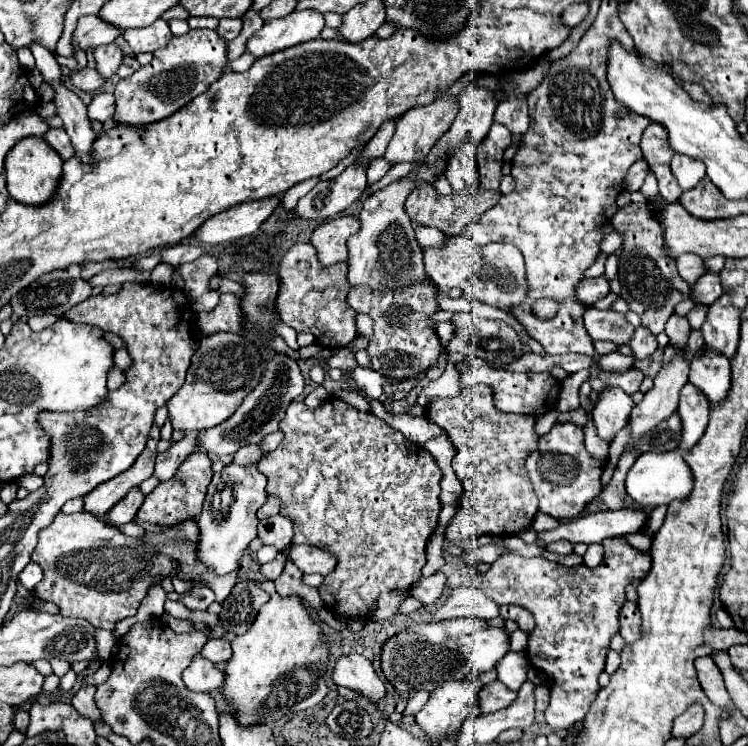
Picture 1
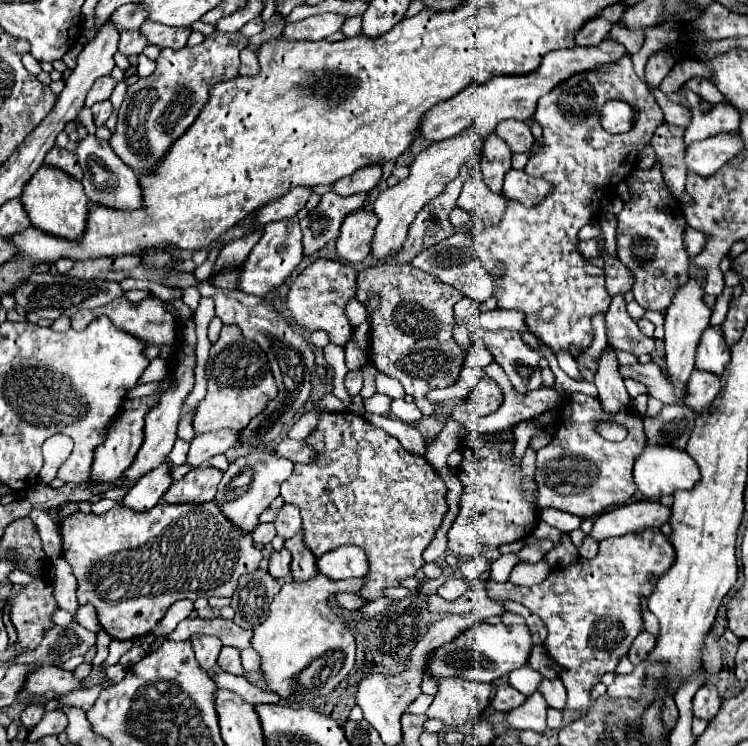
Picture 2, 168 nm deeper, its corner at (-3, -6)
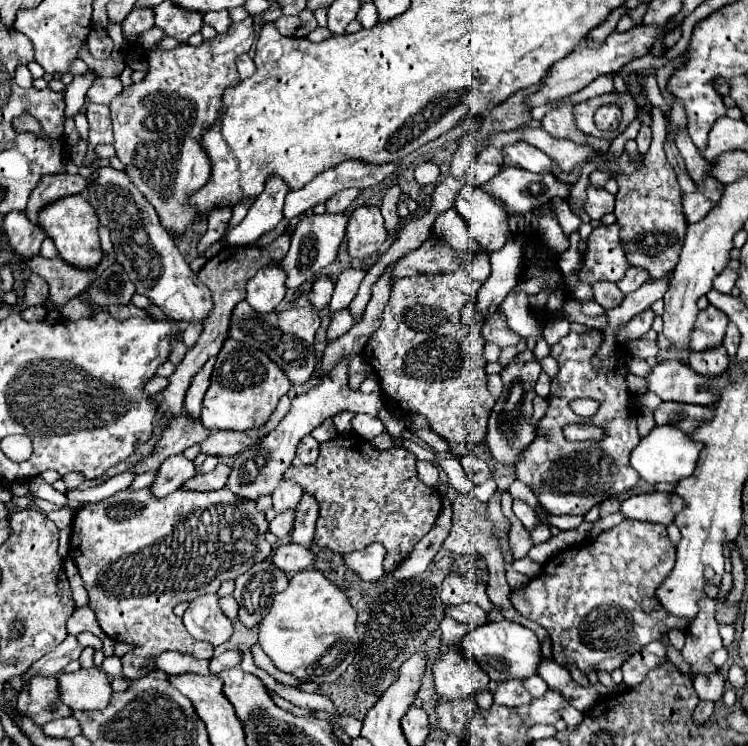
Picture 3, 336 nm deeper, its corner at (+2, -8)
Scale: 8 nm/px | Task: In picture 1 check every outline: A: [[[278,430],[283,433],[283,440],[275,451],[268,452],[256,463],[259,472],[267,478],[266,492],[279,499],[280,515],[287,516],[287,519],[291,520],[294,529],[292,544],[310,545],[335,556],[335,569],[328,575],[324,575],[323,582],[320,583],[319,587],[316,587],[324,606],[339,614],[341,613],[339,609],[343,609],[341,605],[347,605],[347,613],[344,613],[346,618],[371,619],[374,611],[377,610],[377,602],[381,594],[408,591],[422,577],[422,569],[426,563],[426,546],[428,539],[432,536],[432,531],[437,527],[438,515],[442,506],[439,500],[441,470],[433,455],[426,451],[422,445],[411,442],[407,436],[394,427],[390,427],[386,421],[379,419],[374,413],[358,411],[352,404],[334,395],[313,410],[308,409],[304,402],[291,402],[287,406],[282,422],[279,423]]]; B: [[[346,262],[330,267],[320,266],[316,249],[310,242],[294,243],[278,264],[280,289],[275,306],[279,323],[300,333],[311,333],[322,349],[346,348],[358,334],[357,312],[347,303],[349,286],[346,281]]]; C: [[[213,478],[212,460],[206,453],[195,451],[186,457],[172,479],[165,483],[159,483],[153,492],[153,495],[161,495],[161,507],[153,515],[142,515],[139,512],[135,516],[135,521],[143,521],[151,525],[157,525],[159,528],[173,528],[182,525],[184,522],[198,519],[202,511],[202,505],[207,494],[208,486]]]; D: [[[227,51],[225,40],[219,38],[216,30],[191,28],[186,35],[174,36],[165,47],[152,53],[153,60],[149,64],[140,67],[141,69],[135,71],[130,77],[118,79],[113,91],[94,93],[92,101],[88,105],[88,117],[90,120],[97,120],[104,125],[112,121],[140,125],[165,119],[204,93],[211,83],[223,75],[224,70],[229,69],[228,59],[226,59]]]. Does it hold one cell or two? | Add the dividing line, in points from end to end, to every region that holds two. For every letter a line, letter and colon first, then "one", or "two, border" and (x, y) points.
A: one
B: one
C: one
D: two, border (113, 91), (115, 97), (113, 120)

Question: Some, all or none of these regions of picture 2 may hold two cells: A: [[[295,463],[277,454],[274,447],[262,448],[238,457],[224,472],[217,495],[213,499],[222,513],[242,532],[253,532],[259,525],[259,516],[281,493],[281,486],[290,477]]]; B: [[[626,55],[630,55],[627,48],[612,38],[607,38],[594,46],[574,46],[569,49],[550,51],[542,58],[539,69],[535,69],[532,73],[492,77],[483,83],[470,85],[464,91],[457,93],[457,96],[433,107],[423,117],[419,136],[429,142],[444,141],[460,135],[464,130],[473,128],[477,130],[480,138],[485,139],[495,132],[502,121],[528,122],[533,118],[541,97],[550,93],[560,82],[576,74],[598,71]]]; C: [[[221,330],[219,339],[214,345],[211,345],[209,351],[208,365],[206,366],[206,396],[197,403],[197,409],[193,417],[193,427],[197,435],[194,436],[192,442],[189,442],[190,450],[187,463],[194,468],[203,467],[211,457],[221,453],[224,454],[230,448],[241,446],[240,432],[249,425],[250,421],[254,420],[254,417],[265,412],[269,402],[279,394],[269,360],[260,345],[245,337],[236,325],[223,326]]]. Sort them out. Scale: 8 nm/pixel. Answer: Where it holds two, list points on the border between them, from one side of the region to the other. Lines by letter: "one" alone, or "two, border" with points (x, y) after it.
A: one
B: one
C: two, border (239, 432), (233, 428), (219, 428), (197, 434)

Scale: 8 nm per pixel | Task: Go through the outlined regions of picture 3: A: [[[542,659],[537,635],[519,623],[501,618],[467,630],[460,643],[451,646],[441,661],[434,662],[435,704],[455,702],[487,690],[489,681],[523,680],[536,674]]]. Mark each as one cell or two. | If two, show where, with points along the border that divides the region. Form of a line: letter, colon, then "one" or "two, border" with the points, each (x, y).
A: two, border (460, 643), (459, 651), (467, 659), (472, 660), (489, 680)

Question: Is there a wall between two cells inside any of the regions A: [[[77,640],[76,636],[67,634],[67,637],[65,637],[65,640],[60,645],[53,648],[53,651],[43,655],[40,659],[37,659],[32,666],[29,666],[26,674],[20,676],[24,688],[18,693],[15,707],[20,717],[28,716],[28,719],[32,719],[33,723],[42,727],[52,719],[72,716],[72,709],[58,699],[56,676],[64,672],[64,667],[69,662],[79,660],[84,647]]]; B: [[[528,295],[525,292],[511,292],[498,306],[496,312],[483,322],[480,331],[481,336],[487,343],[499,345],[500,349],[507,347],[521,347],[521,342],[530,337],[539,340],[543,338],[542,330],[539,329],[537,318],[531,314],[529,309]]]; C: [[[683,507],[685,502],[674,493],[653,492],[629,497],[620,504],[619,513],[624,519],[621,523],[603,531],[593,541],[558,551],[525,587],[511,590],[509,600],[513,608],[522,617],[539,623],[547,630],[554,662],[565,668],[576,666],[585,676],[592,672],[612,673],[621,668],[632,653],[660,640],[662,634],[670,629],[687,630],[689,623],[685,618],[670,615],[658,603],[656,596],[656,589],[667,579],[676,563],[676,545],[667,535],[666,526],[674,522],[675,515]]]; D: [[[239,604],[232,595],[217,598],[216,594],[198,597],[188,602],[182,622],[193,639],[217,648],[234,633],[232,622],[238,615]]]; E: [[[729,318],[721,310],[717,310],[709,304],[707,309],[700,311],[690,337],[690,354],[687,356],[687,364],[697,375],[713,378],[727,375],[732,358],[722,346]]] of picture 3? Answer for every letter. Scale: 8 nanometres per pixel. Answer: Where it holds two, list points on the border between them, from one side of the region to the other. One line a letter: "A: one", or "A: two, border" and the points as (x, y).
A: two, border (55, 676), (33, 676), (24, 684)
B: two, border (495, 312), (508, 327), (523, 340)
C: two, border (624, 519), (644, 520), (666, 525)
D: two, border (220, 598), (220, 610), (231, 622)
E: two, border (721, 346), (705, 349), (690, 352)

